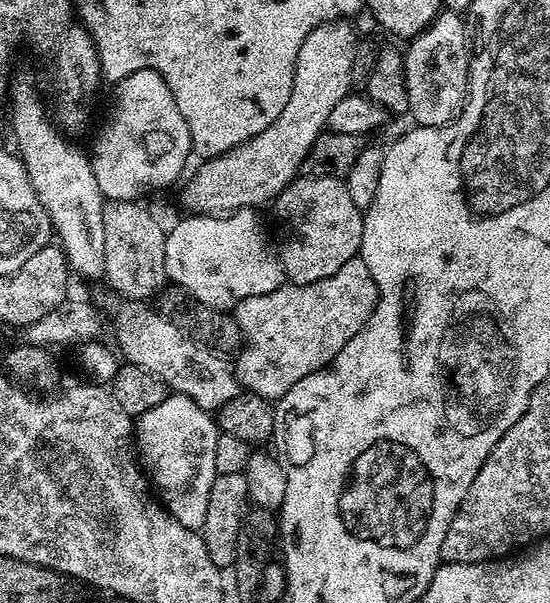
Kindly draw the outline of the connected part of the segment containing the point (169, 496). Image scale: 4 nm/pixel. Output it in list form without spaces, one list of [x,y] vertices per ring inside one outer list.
[[[168,394],[160,405],[143,415],[135,423],[137,451],[152,482],[156,483],[160,500],[181,525],[200,530],[208,509],[209,492],[216,473],[217,437],[220,434],[216,418],[201,409],[192,398]]]

